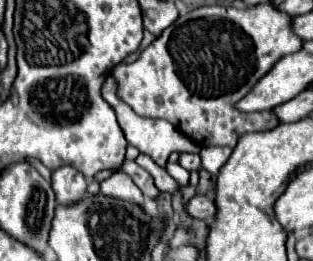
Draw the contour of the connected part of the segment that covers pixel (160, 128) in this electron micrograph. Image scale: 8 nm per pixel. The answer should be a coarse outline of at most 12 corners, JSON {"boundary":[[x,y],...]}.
{"boundary":[[112,74],[102,98],[126,140],[164,168],[172,152],[198,171],[201,146],[166,120],[138,116],[116,92]]}

